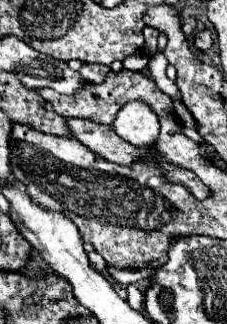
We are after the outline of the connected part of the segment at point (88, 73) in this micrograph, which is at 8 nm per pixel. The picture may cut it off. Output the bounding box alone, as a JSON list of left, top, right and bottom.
[81,63,111,83]

